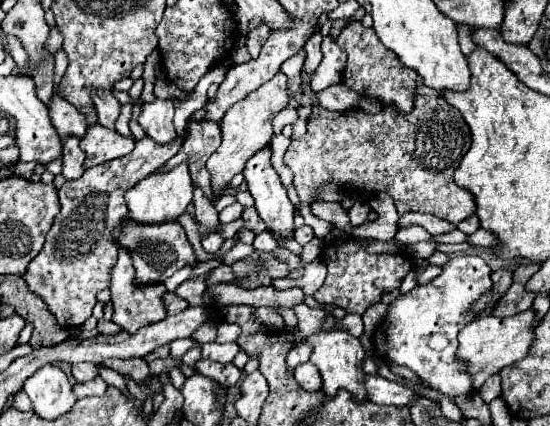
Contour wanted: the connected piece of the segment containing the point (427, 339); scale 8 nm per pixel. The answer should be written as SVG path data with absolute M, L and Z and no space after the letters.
M463 255L449 259L449 263L443 265L443 273L429 285L415 287L389 305L389 313L375 333L375 349L391 363L409 367L417 377L427 381L431 389L445 393L449 399L473 393L471 377L463 371L463 363L455 359L457 333L473 321L469 307L483 293L489 293L491 287L491 269L481 257Z

